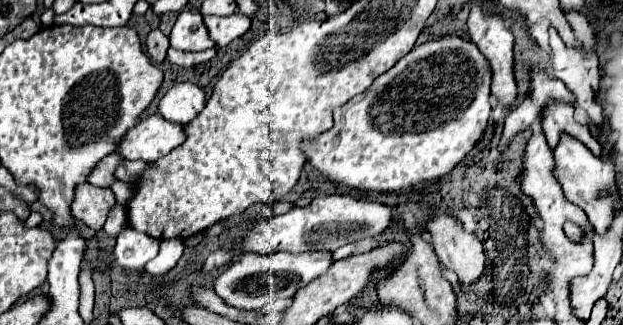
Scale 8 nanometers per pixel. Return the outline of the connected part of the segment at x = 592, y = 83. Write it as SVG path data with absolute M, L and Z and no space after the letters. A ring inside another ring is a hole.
M550 28L550 48L554 52L552 68L556 72L556 78L560 78L566 88L576 96L576 104L588 112L590 120L602 128L604 114L602 106L596 100L602 78L598 56L592 52L582 54L574 48L564 46L554 28Z

